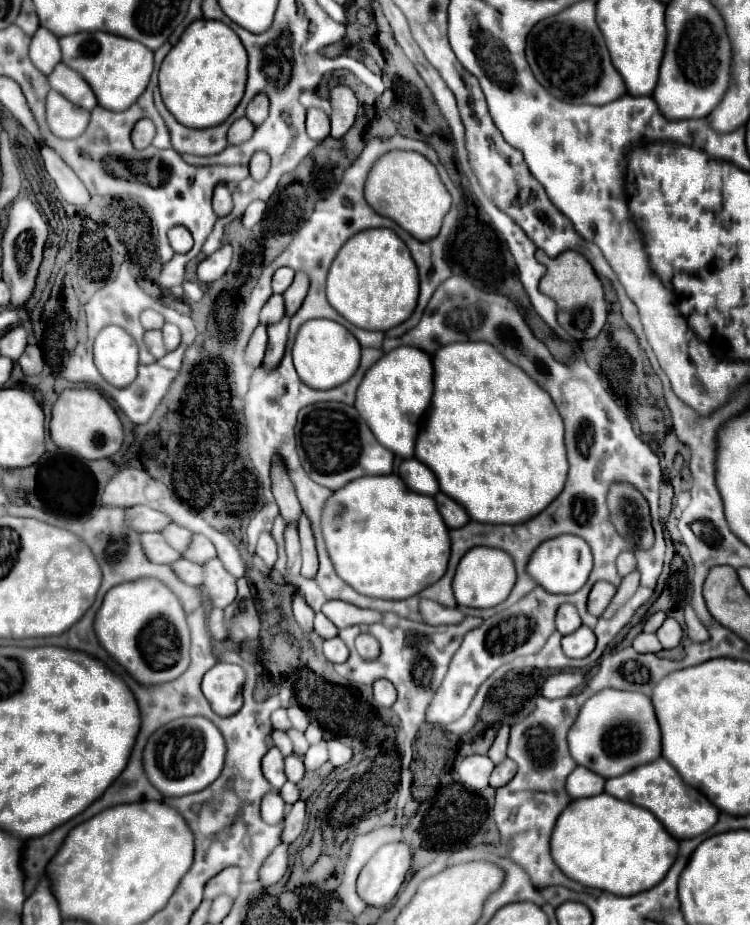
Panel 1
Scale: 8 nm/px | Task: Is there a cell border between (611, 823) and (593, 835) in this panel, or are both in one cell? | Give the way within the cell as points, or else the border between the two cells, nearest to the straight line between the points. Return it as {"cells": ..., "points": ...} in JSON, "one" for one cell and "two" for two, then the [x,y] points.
{"cells":"one","points":[[602,829]]}

